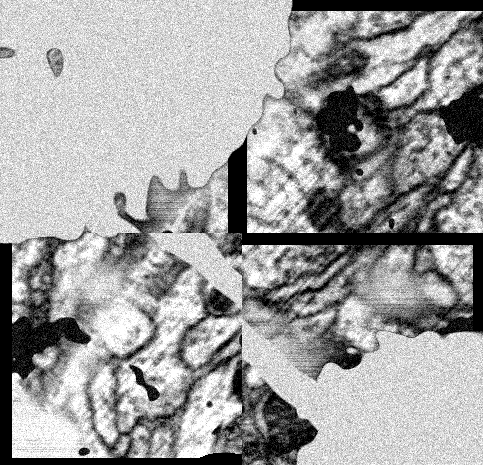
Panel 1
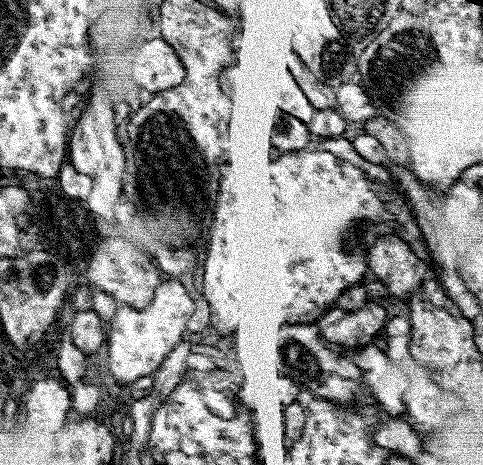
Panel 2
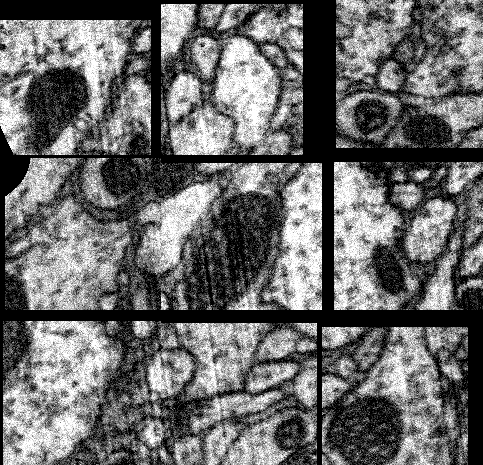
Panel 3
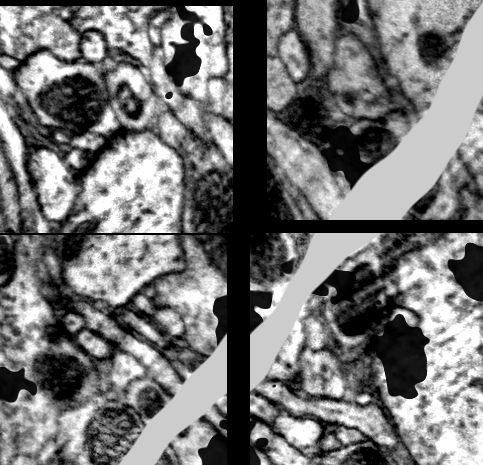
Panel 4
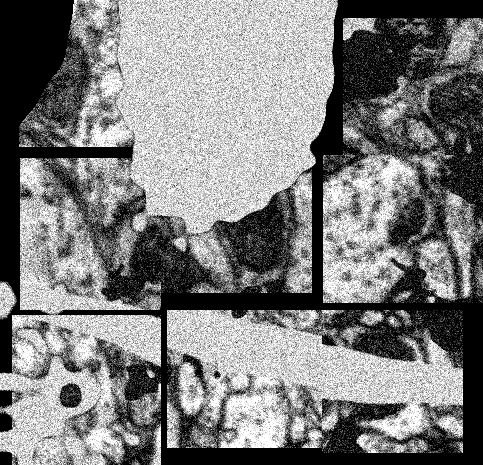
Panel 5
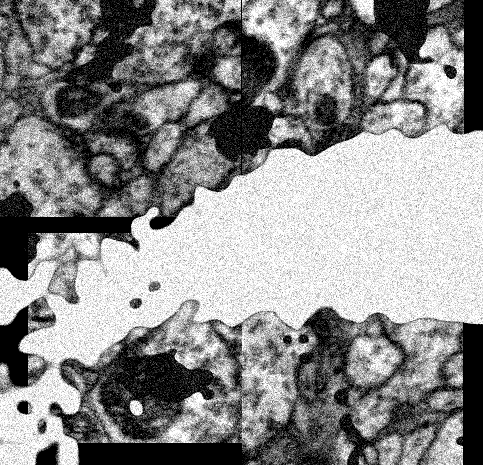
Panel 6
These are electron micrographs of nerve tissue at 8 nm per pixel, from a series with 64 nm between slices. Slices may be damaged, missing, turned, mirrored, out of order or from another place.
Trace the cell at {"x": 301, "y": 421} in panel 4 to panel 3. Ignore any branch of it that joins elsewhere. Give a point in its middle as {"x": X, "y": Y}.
{"x": 186, "y": 451}

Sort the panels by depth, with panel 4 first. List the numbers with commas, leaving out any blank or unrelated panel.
4, 5, 3, 6, 2, 1

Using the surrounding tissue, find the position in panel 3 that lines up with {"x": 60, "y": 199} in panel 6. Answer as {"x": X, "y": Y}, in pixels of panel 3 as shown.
{"x": 362, "y": 228}

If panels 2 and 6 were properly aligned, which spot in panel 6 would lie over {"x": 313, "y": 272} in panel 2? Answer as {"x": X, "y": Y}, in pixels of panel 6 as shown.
{"x": 56, "y": 180}

